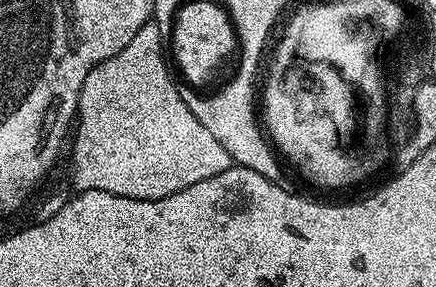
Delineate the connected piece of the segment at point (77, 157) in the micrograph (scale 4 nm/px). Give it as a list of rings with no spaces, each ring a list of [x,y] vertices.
[[[152,19],[135,31],[131,43],[127,43],[119,55],[103,59],[103,63],[90,71],[87,79],[83,79],[77,100],[75,132],[71,137],[74,190],[111,191],[111,195],[123,195],[127,199],[154,201],[175,195],[175,191],[183,191],[183,187],[191,187],[191,183],[203,183],[203,179],[211,179],[211,175],[219,175],[219,171],[227,171],[234,164],[223,143],[219,143],[219,139],[195,119],[191,107],[183,103],[182,86],[177,86],[173,79],[175,73],[169,68],[166,42]]]

